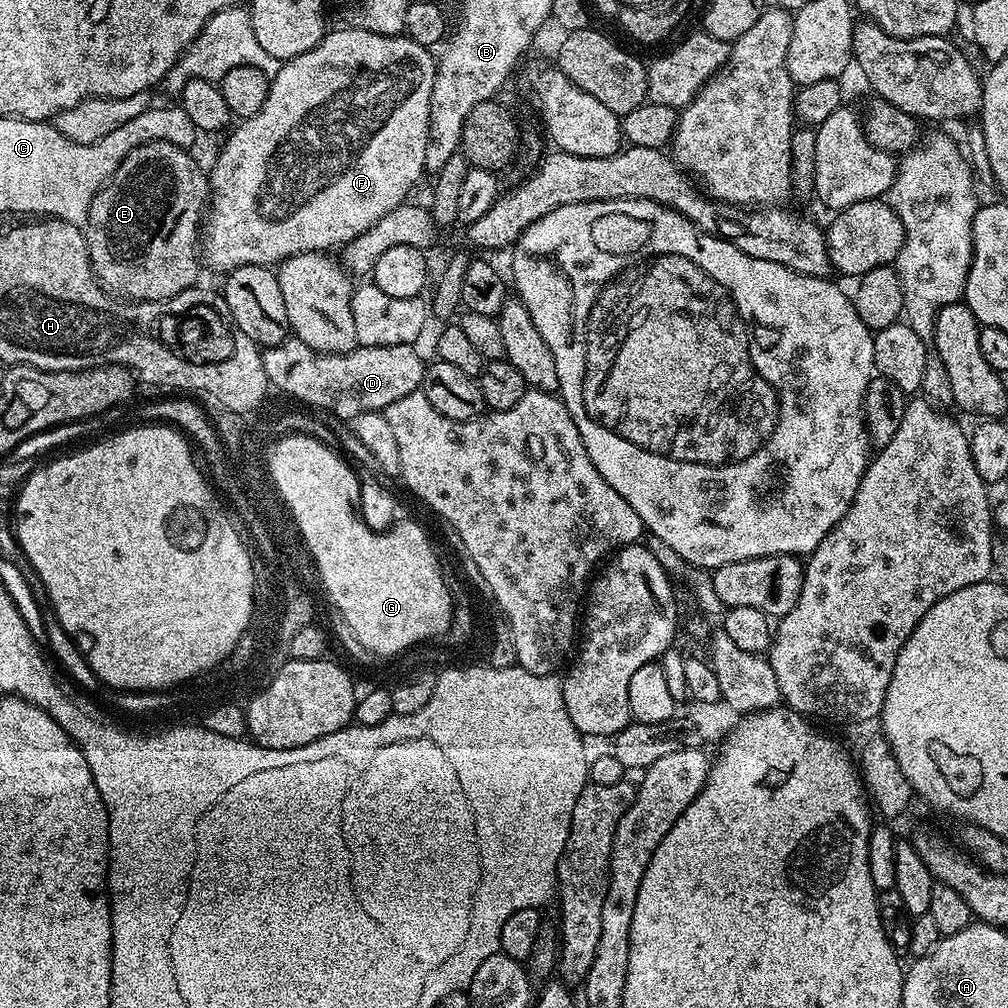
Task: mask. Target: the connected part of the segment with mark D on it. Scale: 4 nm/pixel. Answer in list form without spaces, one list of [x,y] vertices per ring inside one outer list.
[[[289,338],[282,344],[276,344],[273,348],[264,348],[262,355],[264,357],[264,369],[266,370],[266,378],[269,385],[273,389],[276,388],[280,392],[285,392],[288,396],[293,396],[296,400],[301,400],[301,405],[307,406],[309,409],[318,410],[321,408],[324,412],[329,412],[332,416],[337,416],[340,420],[348,420],[348,422],[355,421],[357,416],[363,414],[363,412],[379,412],[386,406],[390,406],[390,402],[398,402],[398,398],[406,398],[406,394],[411,392],[421,391],[424,383],[424,370],[426,367],[426,360],[416,353],[417,349],[410,344],[391,344],[390,346],[370,346],[369,348],[358,346],[353,352],[316,352],[310,346],[306,346],[306,342],[297,340],[295,338]]]

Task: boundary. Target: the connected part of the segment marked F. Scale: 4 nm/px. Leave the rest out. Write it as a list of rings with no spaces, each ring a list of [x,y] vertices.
[[[349,26],[336,28],[333,32],[332,29],[325,31],[324,36],[312,49],[283,61],[278,74],[271,77],[262,110],[250,118],[240,120],[227,133],[228,141],[221,146],[212,172],[210,168],[210,199],[202,221],[203,263],[207,267],[209,264],[216,272],[227,274],[235,268],[251,264],[276,266],[281,260],[303,252],[336,250],[358,238],[358,234],[366,234],[366,230],[370,230],[370,226],[374,226],[378,218],[386,218],[390,210],[405,203],[411,197],[408,195],[411,194],[412,187],[419,182],[420,175],[425,175],[426,172],[426,142],[430,134],[430,92],[434,90],[438,63],[437,57],[432,55],[429,48],[403,34],[383,36],[365,28]]]

